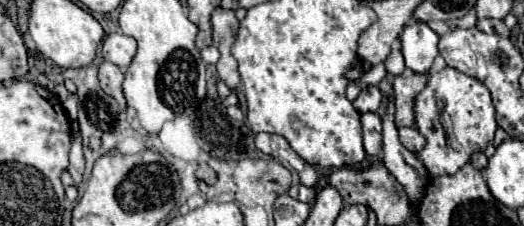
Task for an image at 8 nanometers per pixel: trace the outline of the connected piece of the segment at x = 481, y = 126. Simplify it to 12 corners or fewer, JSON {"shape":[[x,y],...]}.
{"shape":[[451,67],[415,99],[431,177],[453,175],[497,129],[487,87]]}

